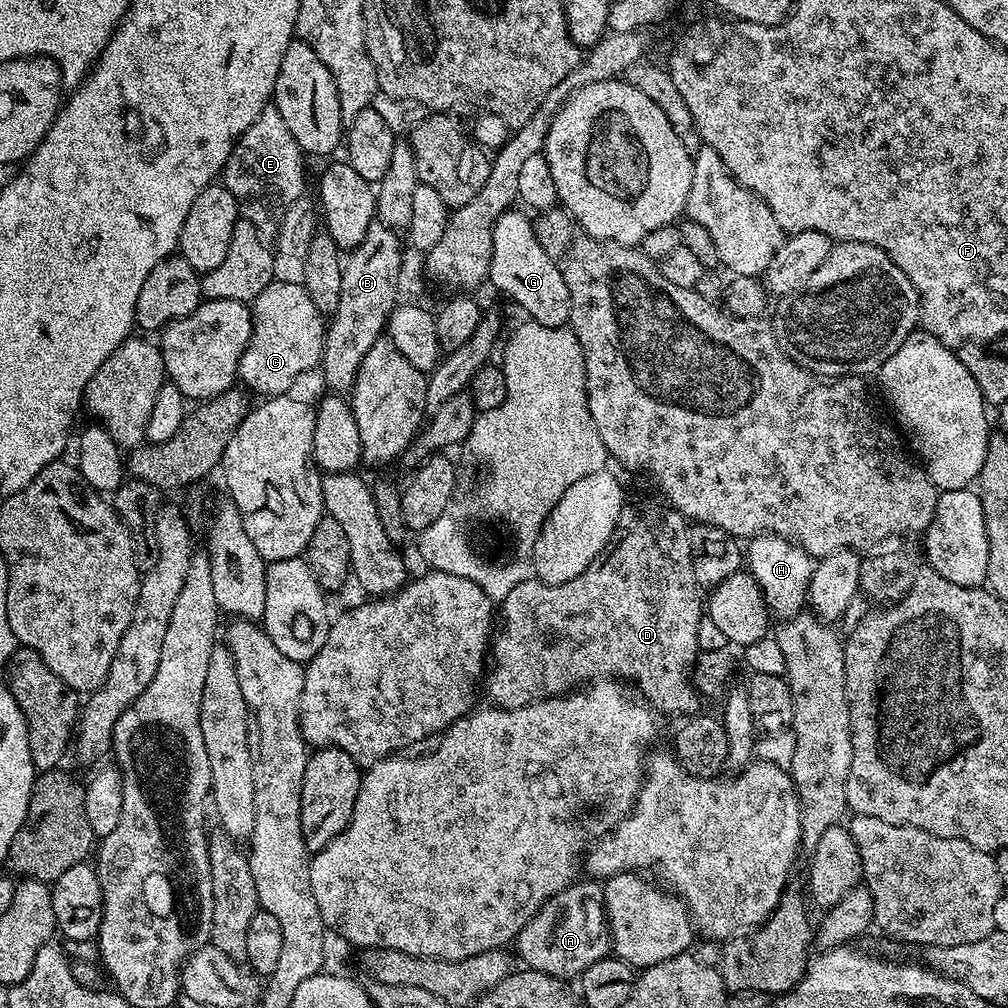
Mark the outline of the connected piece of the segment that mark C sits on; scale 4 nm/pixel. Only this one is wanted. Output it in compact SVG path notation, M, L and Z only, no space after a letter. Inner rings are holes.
M273 279L262 294L258 294L256 300L251 301L252 309L252 337L246 346L246 350L240 359L240 371L238 373L241 381L245 380L256 392L261 392L261 397L271 398L283 396L293 391L296 379L303 372L308 372L312 367L321 363L324 354L324 333L326 331L325 317L310 302L310 294L306 294L303 283L292 280Z

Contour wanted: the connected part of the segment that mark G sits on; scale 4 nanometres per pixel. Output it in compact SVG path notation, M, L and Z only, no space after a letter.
M504 212L494 226L494 246L490 258L488 280L508 300L513 300L525 313L527 319L542 326L563 328L570 318L570 290L558 271L550 262L550 254L542 250L542 242L536 237L535 223L524 212Z

